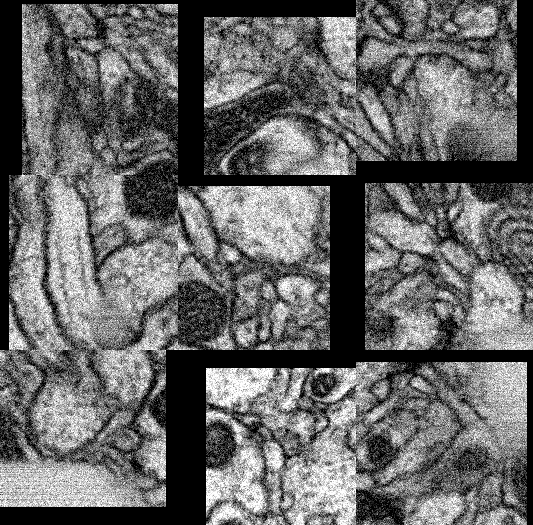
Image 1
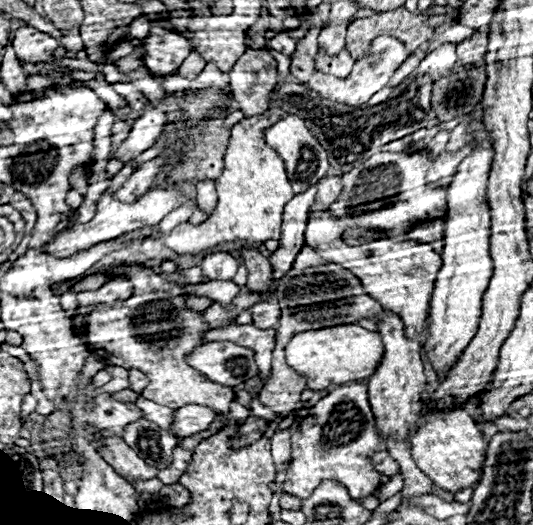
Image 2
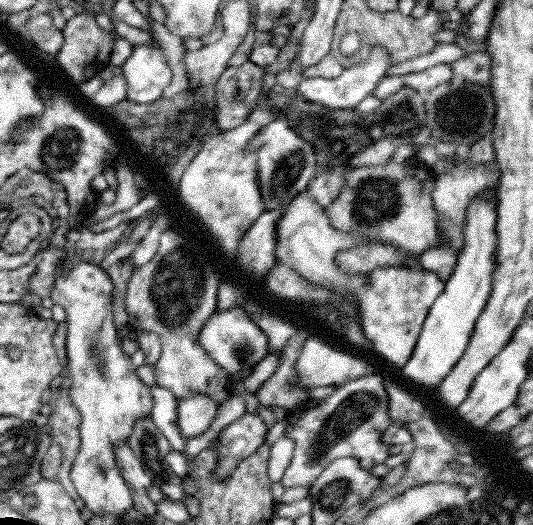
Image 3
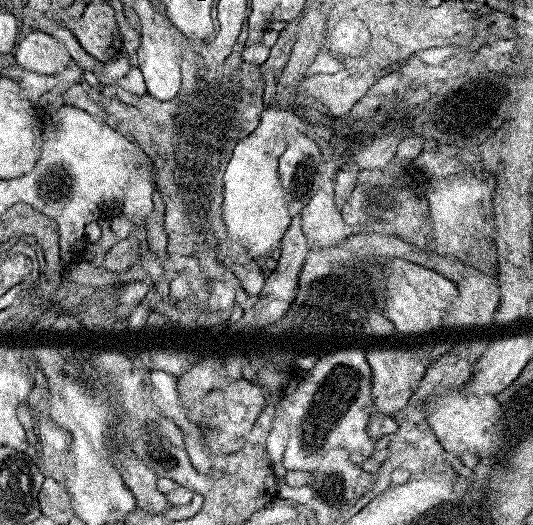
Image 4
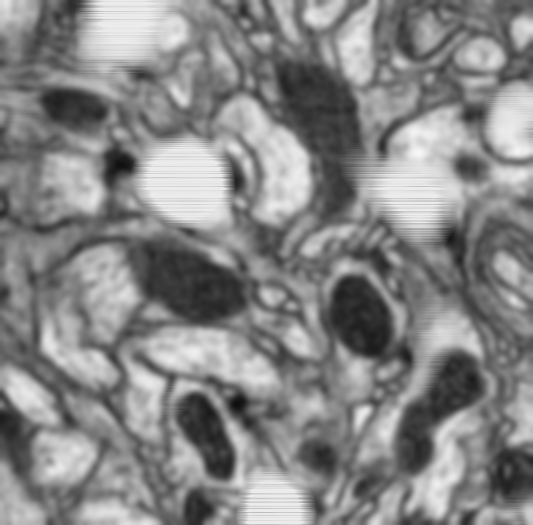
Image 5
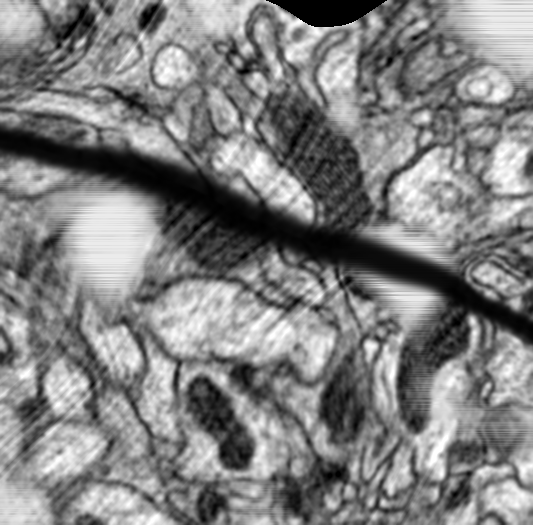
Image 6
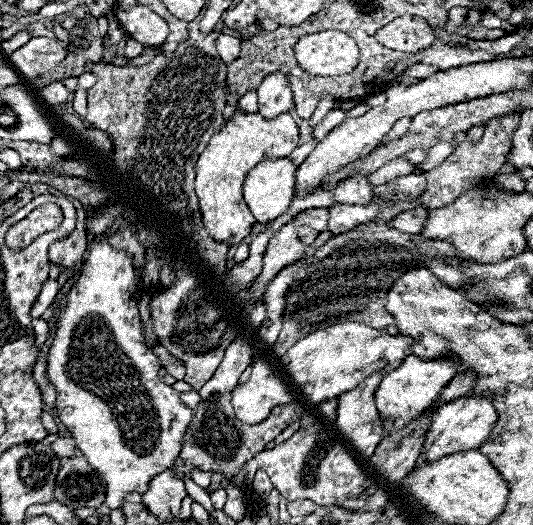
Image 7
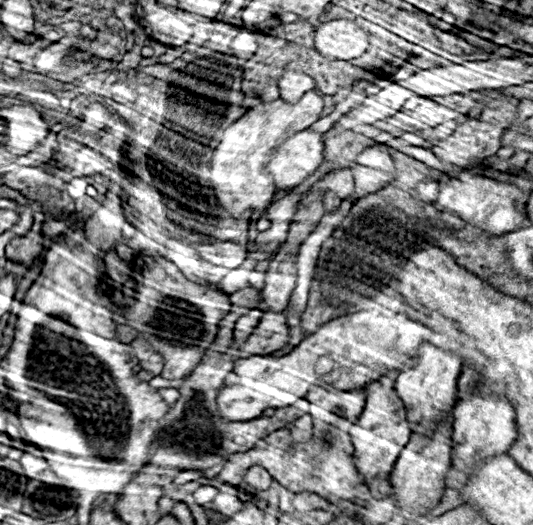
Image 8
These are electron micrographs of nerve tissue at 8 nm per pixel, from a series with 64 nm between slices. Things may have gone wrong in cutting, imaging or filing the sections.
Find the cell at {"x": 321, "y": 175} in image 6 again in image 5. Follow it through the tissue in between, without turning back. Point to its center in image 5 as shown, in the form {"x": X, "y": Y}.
{"x": 344, "y": 128}

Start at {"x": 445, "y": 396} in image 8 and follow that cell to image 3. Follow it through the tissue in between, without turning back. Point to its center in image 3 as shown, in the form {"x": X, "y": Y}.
{"x": 447, "y": 331}

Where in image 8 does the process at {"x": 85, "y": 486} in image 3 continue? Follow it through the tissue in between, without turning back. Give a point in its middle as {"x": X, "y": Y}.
{"x": 73, "y": 385}

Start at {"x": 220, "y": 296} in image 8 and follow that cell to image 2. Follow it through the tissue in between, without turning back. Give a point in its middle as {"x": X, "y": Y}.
{"x": 151, "y": 334}

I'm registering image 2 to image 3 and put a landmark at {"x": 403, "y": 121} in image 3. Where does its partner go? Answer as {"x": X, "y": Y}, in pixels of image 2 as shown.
{"x": 405, "y": 112}

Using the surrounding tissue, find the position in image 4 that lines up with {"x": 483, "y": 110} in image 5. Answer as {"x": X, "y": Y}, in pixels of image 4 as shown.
{"x": 41, "y": 118}

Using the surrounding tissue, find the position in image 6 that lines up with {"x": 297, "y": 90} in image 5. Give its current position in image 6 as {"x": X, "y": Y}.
{"x": 296, "y": 137}

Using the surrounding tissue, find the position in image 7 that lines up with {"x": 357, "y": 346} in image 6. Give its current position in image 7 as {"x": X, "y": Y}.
{"x": 206, "y": 402}

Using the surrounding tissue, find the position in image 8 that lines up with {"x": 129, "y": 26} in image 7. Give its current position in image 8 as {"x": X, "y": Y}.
{"x": 152, "y": 28}

